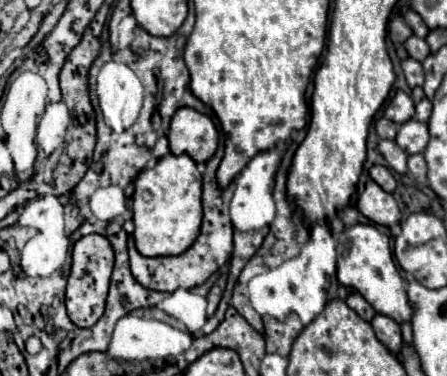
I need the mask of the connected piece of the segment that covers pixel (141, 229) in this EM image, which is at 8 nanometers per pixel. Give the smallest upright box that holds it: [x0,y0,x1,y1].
[132,155,202,257]

